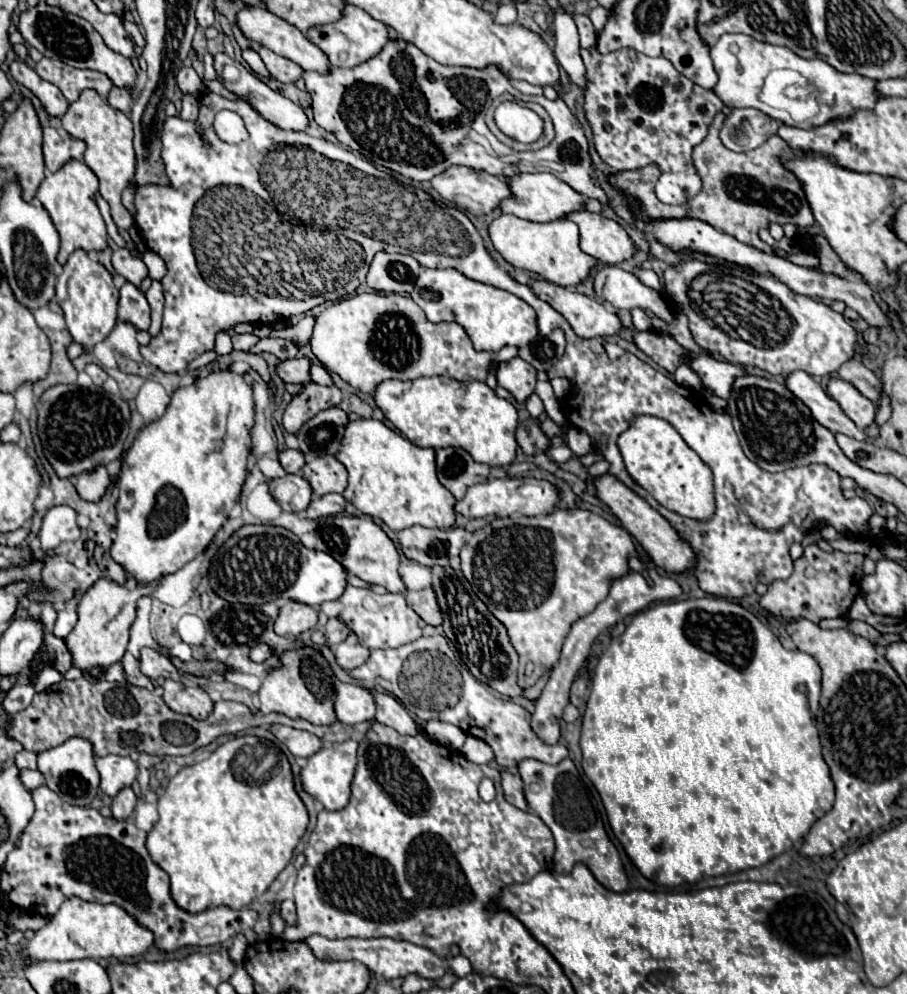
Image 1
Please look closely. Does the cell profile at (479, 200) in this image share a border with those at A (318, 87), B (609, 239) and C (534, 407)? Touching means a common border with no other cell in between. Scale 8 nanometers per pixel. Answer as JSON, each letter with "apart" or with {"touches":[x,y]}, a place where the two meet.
{"A":{"touches":[469,168]},"B":"apart","C":"apart"}

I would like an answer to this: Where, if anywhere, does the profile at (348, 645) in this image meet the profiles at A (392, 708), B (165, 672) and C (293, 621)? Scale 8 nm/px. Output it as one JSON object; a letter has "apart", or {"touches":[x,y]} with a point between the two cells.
{"A":"apart","B":"apart","C":"apart"}

